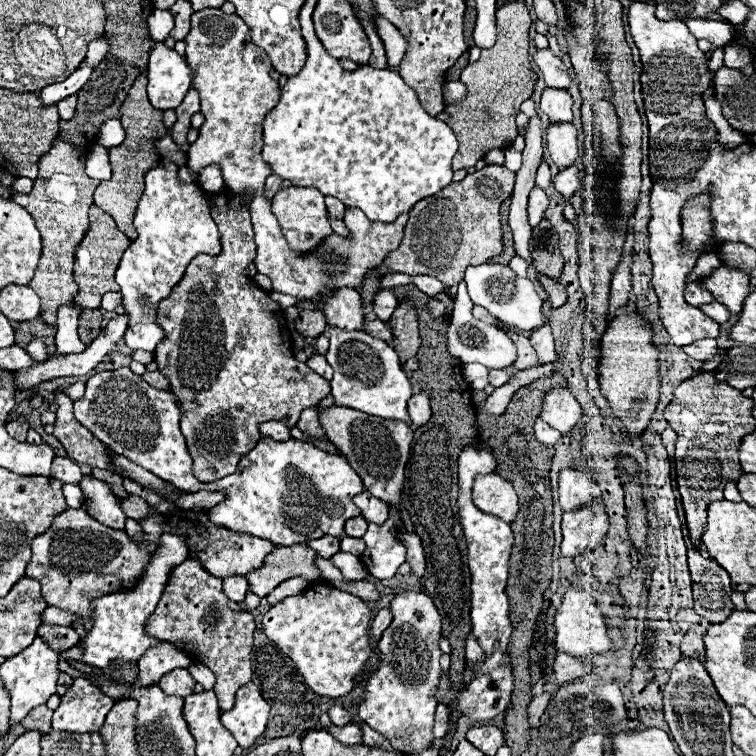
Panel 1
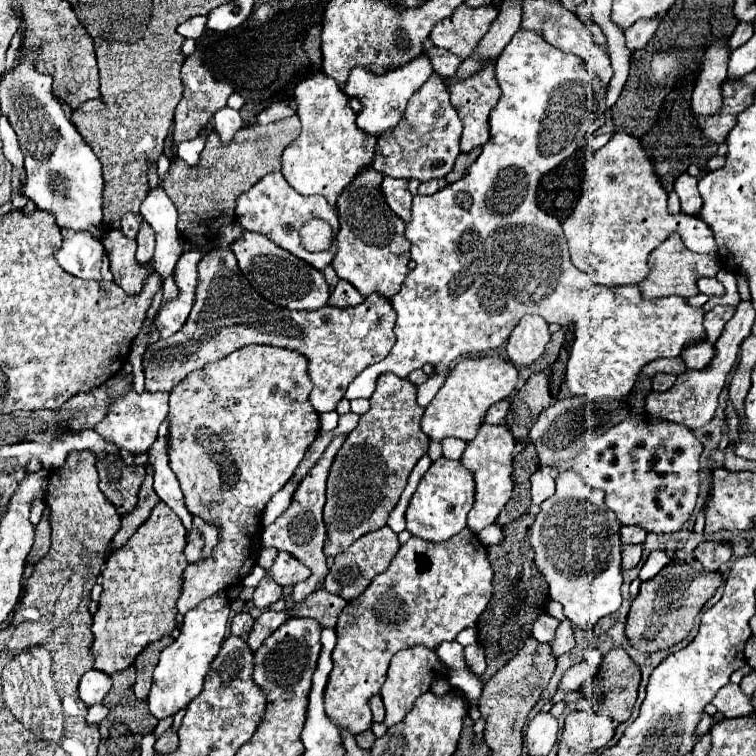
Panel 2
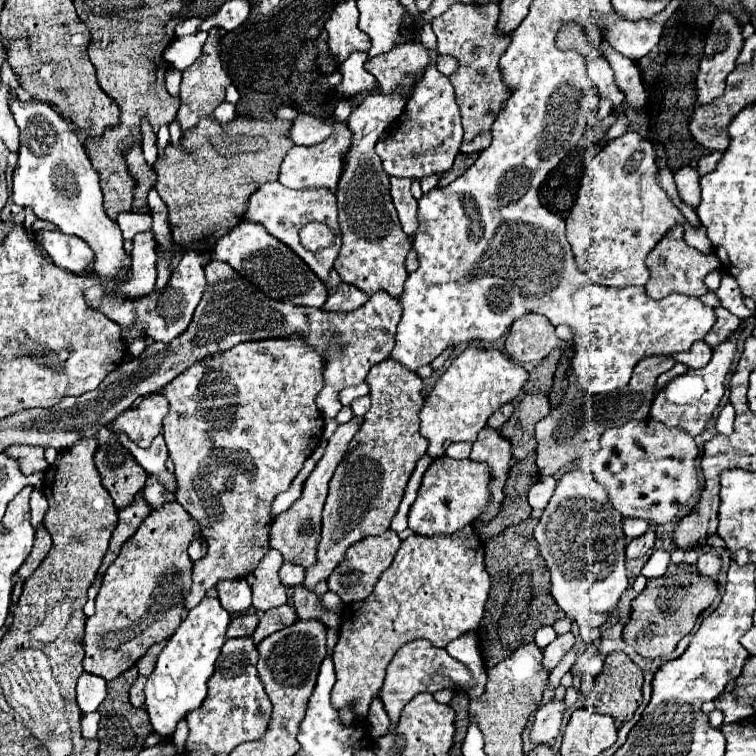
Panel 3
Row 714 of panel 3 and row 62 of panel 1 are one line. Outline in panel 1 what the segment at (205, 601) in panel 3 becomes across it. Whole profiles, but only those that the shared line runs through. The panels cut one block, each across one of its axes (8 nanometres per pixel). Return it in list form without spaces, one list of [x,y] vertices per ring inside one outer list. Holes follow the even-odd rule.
[[[164,42],[154,44],[146,76],[148,98],[156,110],[174,110],[192,86],[192,70],[186,60],[174,50],[164,48]]]

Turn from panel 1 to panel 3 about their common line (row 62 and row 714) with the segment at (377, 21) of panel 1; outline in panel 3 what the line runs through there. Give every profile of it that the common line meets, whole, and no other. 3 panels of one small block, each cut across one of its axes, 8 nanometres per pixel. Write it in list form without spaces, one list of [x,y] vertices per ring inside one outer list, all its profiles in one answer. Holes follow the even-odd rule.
[[[418,638],[406,643],[392,658],[386,670],[386,680],[380,690],[380,700],[384,702],[384,708],[392,720],[392,724],[398,724],[402,708],[420,692],[438,692],[438,690],[454,690],[464,692],[466,688],[474,686],[472,672],[466,664],[454,660],[444,648],[436,648],[428,640]]]

